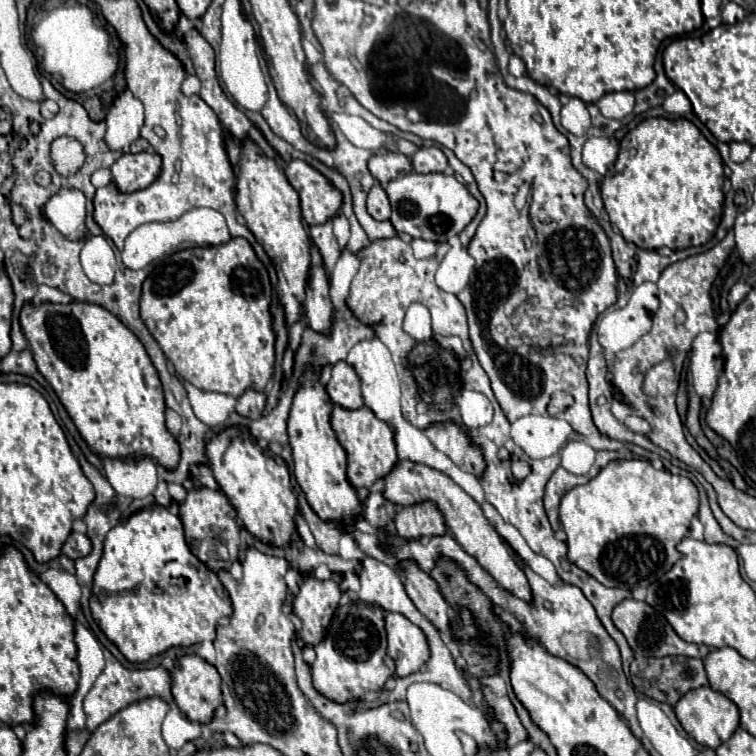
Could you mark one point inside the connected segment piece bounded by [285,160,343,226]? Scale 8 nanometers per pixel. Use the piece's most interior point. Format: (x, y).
(320, 201)

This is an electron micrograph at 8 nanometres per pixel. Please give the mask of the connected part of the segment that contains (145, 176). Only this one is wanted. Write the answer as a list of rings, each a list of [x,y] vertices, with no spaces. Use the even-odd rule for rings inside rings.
[[[157,152],[123,154],[111,166],[115,184],[121,192],[135,192],[147,188],[161,170],[161,156]]]

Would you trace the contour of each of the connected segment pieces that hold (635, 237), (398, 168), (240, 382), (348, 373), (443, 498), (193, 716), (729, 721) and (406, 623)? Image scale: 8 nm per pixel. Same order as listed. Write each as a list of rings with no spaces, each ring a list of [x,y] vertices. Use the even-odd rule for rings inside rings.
[[[647,118],[623,138],[619,158],[601,182],[601,198],[611,222],[619,228],[625,242],[647,250],[663,246],[683,250],[701,246],[713,238],[723,212],[723,182],[721,154],[693,122],[685,118]]]
[[[387,152],[387,154],[377,154],[369,160],[369,170],[379,182],[389,182],[397,176],[413,172],[411,160],[401,154],[401,152]]]
[[[231,238],[219,246],[187,248],[163,258],[143,282],[141,320],[159,342],[177,376],[199,390],[213,390],[239,398],[247,388],[263,392],[275,366],[275,332],[271,316],[269,272],[245,238]]]
[[[343,360],[333,364],[333,372],[331,372],[331,380],[327,384],[327,394],[331,396],[331,400],[343,408],[355,410],[363,406],[361,400],[361,382],[357,372],[353,370],[353,366],[345,364]]]
[[[399,460],[393,470],[383,478],[385,486],[383,486],[383,496],[399,506],[411,506],[423,500],[435,500],[439,510],[445,516],[445,524],[449,526],[449,530],[453,532],[455,540],[463,546],[465,552],[473,554],[479,564],[509,592],[513,592],[515,596],[519,596],[521,600],[529,602],[531,600],[531,590],[527,584],[527,578],[523,574],[523,570],[517,566],[517,562],[513,560],[513,552],[511,548],[503,542],[503,538],[497,534],[497,530],[493,528],[493,524],[483,516],[483,510],[477,506],[477,502],[463,490],[459,488],[447,474],[425,466],[421,462],[411,462],[411,460]]]
[[[187,654],[175,660],[171,674],[171,694],[177,708],[193,722],[209,722],[215,714],[215,708],[223,702],[221,698],[221,678],[215,666],[203,660],[197,654]]]
[[[703,686],[703,688],[697,688],[693,692],[687,692],[677,702],[675,714],[677,714],[677,720],[681,722],[683,730],[705,748],[721,746],[739,728],[739,708],[727,696],[723,696],[721,692],[711,690],[709,686]]]
[[[399,612],[385,614],[387,630],[387,654],[397,664],[397,676],[407,676],[417,672],[429,658],[429,646],[421,628],[417,628],[409,618]]]

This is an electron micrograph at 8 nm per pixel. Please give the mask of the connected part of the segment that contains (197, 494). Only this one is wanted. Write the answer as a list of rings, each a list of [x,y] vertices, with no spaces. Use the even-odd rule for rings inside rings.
[[[199,488],[189,490],[187,498],[179,506],[179,520],[185,528],[185,540],[191,548],[191,552],[205,562],[211,570],[229,570],[233,560],[239,556],[239,524],[237,524],[237,512],[229,504],[229,498],[221,490],[211,488]]]

